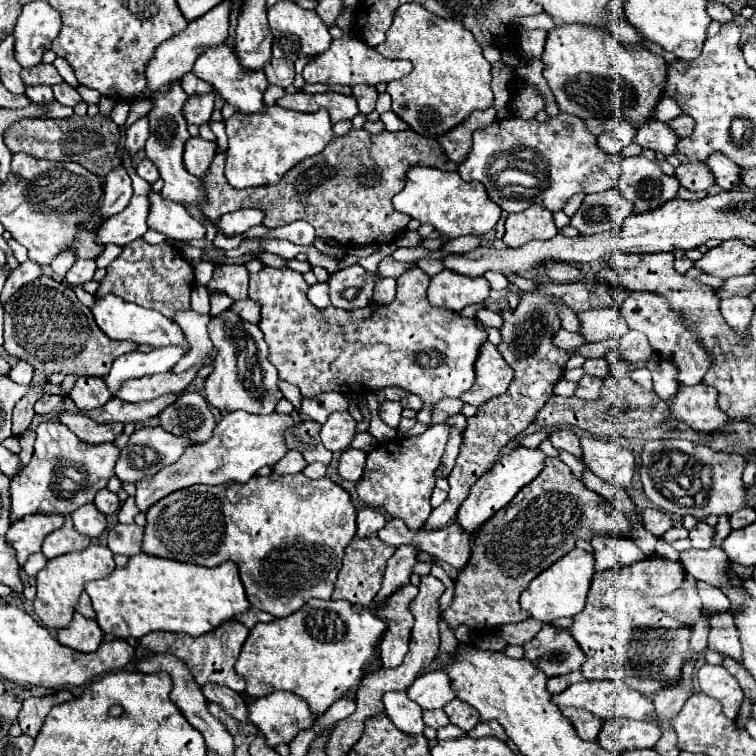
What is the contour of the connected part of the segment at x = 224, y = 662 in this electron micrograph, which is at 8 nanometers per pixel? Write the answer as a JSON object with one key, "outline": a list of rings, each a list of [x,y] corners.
{"outline":[[[232,621],[232,623],[224,623],[216,631],[210,631],[210,635],[200,635],[198,639],[190,639],[190,635],[166,635],[164,631],[154,631],[150,635],[144,635],[140,639],[140,645],[148,653],[168,653],[182,659],[200,687],[206,683],[216,683],[216,685],[226,685],[236,693],[242,693],[244,679],[234,671],[234,663],[240,655],[246,637],[248,637],[248,629],[242,627],[242,623]]]}

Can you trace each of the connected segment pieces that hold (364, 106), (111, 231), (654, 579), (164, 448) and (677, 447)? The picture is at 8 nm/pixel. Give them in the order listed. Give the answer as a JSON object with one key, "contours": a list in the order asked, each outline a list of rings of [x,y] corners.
{"contours":[[[[356,85],[356,87],[352,87],[352,95],[354,95],[356,101],[358,101],[360,113],[368,115],[368,113],[374,111],[376,97],[378,97],[376,87],[372,87],[372,85]]],[[[125,147],[122,150],[121,159],[132,180],[132,185],[134,185],[134,195],[132,195],[132,199],[124,211],[120,211],[118,215],[112,215],[110,219],[106,219],[100,225],[98,241],[104,245],[116,243],[116,245],[124,247],[148,231],[146,211],[150,211],[150,199],[146,199],[146,195],[150,195],[152,185],[136,175],[132,159]]],[[[648,557],[632,567],[618,567],[594,575],[586,607],[574,617],[574,625],[570,627],[574,639],[588,657],[582,665],[582,673],[588,681],[610,679],[612,671],[622,669],[624,683],[642,691],[646,697],[652,697],[662,687],[680,683],[680,673],[690,655],[692,627],[678,623],[652,605],[653,598],[676,591],[685,575],[680,563],[664,557]]],[[[142,427],[142,429],[136,429],[130,435],[130,441],[126,443],[126,447],[120,451],[120,457],[118,457],[118,463],[116,463],[116,475],[124,483],[138,483],[146,475],[154,475],[162,467],[172,465],[184,453],[184,449],[188,445],[192,445],[188,439],[176,437],[176,435],[168,433],[168,431],[164,431],[162,427]]],[[[660,439],[646,441],[642,449],[640,481],[646,497],[660,509],[682,517],[694,515],[704,521],[708,515],[732,515],[746,505],[746,489],[742,485],[744,467],[746,459],[742,455],[718,453],[698,443],[694,447],[694,443],[684,439]]]]}

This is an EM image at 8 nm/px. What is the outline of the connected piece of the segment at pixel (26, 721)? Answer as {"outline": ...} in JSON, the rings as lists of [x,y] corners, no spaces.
{"outline":[[[58,691],[54,695],[46,695],[46,697],[30,697],[26,701],[22,701],[22,709],[18,713],[18,723],[22,727],[22,733],[28,737],[36,737],[46,715],[50,713],[50,709],[54,705],[60,705],[64,701],[72,701],[74,695],[70,691]]]}

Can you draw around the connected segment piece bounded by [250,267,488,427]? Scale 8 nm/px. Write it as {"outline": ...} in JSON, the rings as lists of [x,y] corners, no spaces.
{"outline":[[[262,267],[260,273],[250,275],[250,299],[260,305],[258,327],[270,349],[270,363],[278,369],[280,377],[296,385],[302,397],[314,397],[328,391],[354,393],[378,391],[386,387],[400,387],[422,399],[422,411],[416,419],[426,427],[432,425],[432,409],[444,397],[460,397],[474,385],[474,363],[482,343],[486,343],[488,333],[484,327],[476,325],[476,319],[460,317],[458,313],[436,309],[428,303],[427,289],[431,277],[422,269],[412,267],[404,271],[398,279],[398,291],[392,303],[380,305],[370,303],[356,311],[342,311],[336,307],[318,309],[306,297],[306,287],[302,273],[292,269]]]}

